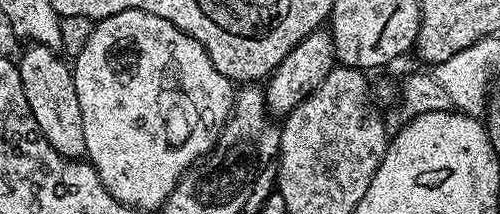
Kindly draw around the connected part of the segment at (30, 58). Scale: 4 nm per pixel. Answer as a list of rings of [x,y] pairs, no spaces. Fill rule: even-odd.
[[[31,44],[26,48],[27,51],[24,49],[18,55],[17,65],[21,76],[21,88],[25,88],[25,100],[29,100],[29,108],[33,112],[37,128],[43,133],[43,138],[49,140],[53,148],[57,148],[61,156],[82,159],[87,152],[85,124],[81,124],[81,104],[77,104],[72,67],[68,63],[66,66],[62,62],[64,59],[48,46]]]

